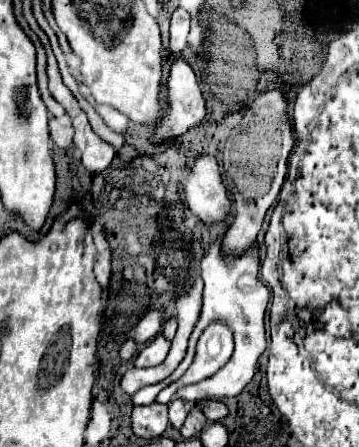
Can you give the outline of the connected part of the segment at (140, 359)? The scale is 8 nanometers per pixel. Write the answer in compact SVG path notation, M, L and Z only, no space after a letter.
M160 333L154 341L140 347L140 351L134 359L134 365L136 367L156 367L166 359L168 351L170 351L170 341L166 341Z

